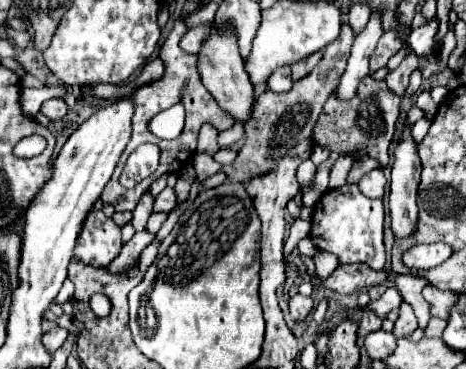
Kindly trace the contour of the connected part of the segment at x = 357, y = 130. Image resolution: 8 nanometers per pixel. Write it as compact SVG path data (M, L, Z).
M371 73L363 77L359 83L359 93L351 97L351 101L339 101L335 93L327 97L323 113L315 125L315 141L319 145L327 145L331 151L341 151L349 155L367 155L379 159L381 165L389 161L389 145L395 133L395 123L399 119L399 103L401 97L387 89L385 81L375 81Z

